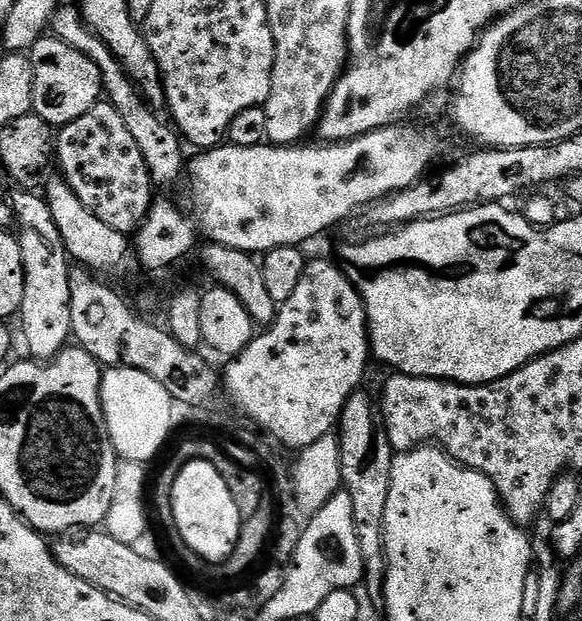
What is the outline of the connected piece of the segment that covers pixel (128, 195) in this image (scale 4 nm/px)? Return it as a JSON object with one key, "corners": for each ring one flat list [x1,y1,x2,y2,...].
{"corners":[[99,101,96,106,89,108,89,112,85,112,85,116,77,116,77,120,58,131,57,164,63,168,62,175,77,192,85,208,89,208,89,212,93,212,97,220,105,220,105,224,109,224,109,228,113,228,118,234,134,235,147,219,157,190,151,181,145,156,137,146,137,140,133,138,133,132,129,132,121,112,117,112,117,108,113,108,110,102]]}

